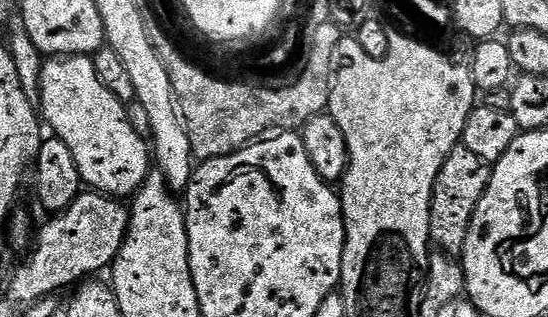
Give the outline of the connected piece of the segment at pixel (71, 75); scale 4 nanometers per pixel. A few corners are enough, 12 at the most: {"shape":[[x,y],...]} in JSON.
{"shape":[[93,57],[43,61],[41,117],[83,183],[138,193],[152,150]]}

